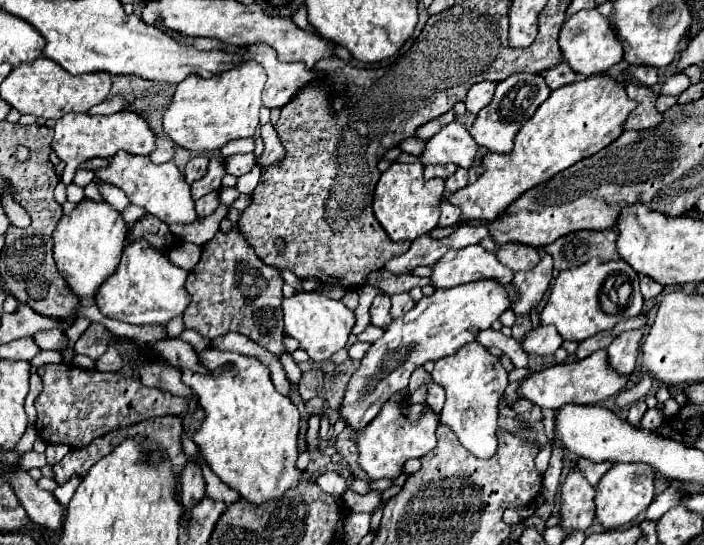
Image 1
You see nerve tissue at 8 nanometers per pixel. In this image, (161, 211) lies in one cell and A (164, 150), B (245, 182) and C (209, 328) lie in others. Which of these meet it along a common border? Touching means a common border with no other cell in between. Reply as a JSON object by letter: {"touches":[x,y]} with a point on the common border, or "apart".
{"A":{"touches":[158,163]},"B":"apart","C":"apart"}

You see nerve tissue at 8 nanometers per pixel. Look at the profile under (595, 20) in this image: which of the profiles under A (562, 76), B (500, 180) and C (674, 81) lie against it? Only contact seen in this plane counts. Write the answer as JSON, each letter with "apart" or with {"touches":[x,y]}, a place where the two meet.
{"A":{"touches":[569,66]},"B":{"touches":[596,74]},"C":"apart"}

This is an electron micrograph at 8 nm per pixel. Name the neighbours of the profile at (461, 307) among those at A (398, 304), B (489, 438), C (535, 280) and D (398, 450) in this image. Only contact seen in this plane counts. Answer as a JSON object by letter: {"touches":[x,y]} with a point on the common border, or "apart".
{"A":{"touches":[404,313]},"B":{"touches":[455,352]},"C":{"touches":[517,291]},"D":{"touches":[377,414]}}

